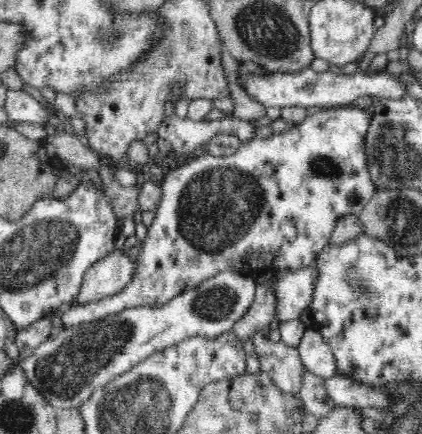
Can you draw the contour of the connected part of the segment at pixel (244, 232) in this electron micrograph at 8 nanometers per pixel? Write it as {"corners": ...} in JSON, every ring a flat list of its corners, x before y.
{"corners":[[355,105,324,108,320,112,307,116,302,124,294,125,282,133,273,134,268,139,254,138,252,141,242,142,237,153,230,154,229,157,215,157,208,153,174,167,161,184,162,195,155,212,156,217,154,217,154,222,148,229,147,237,142,240,143,244,140,247,140,253,138,253,138,259,136,260,138,267,136,267,136,273,134,273,131,283,118,295,106,296,102,300,96,300,83,306,72,305,66,307,60,315,64,327,76,330,82,324,98,321,114,313,120,313,120,310,132,309,133,306,162,306,165,302,176,297,177,294,184,293,185,290,196,289,202,281,206,281,208,277,212,277,214,274,220,273,220,271,238,271,238,273,256,275,259,272,279,268,297,270,310,266,313,258,316,257,317,251,324,249,329,243,330,236,334,232,338,221,350,215,358,217,363,211,364,206,372,198,372,195,377,191,375,183,372,181,371,173,367,168,367,131,370,129,371,123,372,116]]}

